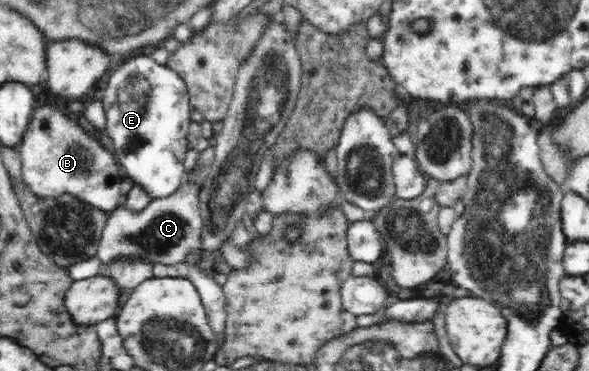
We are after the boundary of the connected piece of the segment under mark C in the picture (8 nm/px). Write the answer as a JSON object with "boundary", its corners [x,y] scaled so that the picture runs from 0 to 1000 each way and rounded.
{"boundary":[[[314,485],[297,520],[260,536],[236,571],[211,566],[209,553],[199,558],[185,574],[183,596],[175,612],[163,693],[171,701],[175,717],[195,701],[199,690],[233,690],[248,695],[253,706],[270,706],[284,717],[311,706],[324,674],[343,663],[340,512],[338,493]]]}

